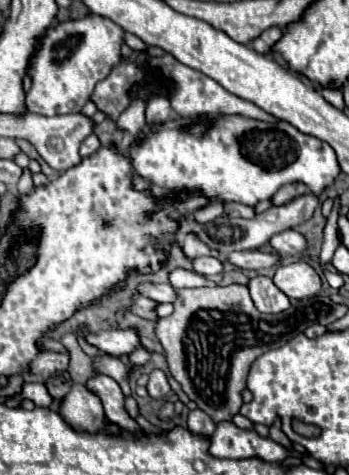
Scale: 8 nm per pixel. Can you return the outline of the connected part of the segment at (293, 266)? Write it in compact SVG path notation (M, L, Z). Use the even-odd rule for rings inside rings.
M306 261L280 265L274 275L274 283L290 299L306 299L322 291L322 277Z

